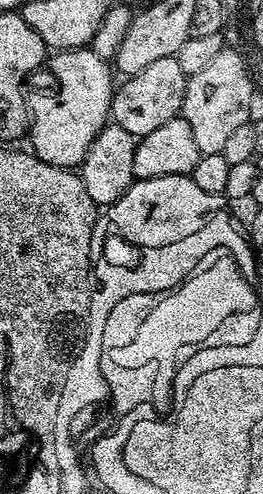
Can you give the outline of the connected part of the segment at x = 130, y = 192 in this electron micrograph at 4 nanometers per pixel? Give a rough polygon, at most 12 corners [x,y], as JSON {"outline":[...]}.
{"outline":[[189,175],[137,179],[107,209],[116,238],[141,223],[167,227],[171,251],[195,230],[200,203],[213,203]]}

